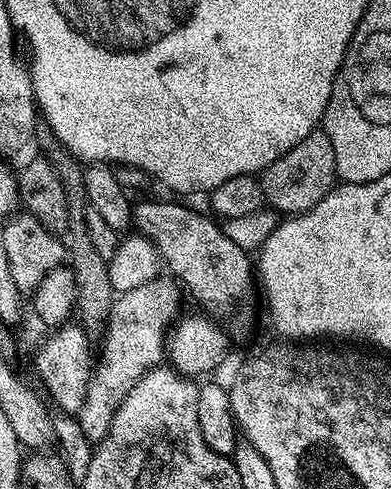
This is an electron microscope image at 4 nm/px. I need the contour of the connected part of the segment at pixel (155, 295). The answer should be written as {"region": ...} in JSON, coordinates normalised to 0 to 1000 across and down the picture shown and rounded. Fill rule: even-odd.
{"region":[[[404,566],[376,575],[376,583],[307,597],[281,624],[276,658],[263,671],[269,712],[258,728],[256,722],[246,728],[223,787],[223,812],[212,812],[212,828],[192,845],[199,867],[230,902],[256,902],[279,883],[304,828],[315,828],[315,812],[325,812],[325,804],[335,804],[353,779],[386,753],[404,748],[425,724],[427,679],[468,636],[465,589],[440,569],[432,571]]]}

